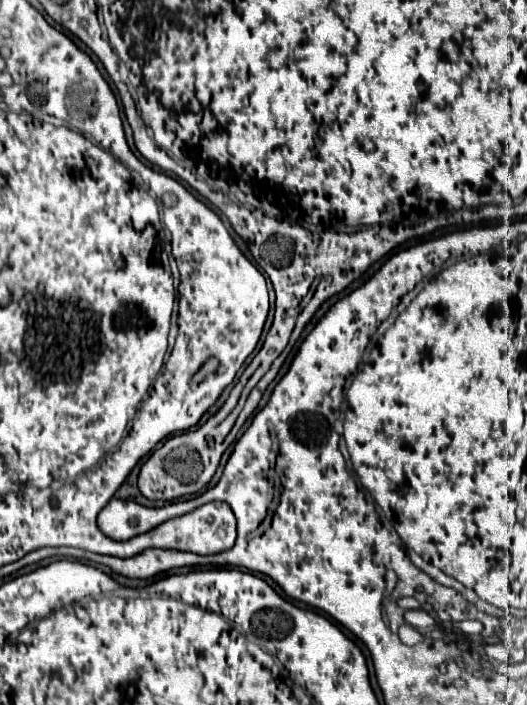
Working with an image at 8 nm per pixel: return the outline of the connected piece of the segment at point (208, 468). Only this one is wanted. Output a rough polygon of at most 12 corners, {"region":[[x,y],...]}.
{"region":[[215,429],[169,438],[139,472],[149,500],[197,494],[223,456]]}

